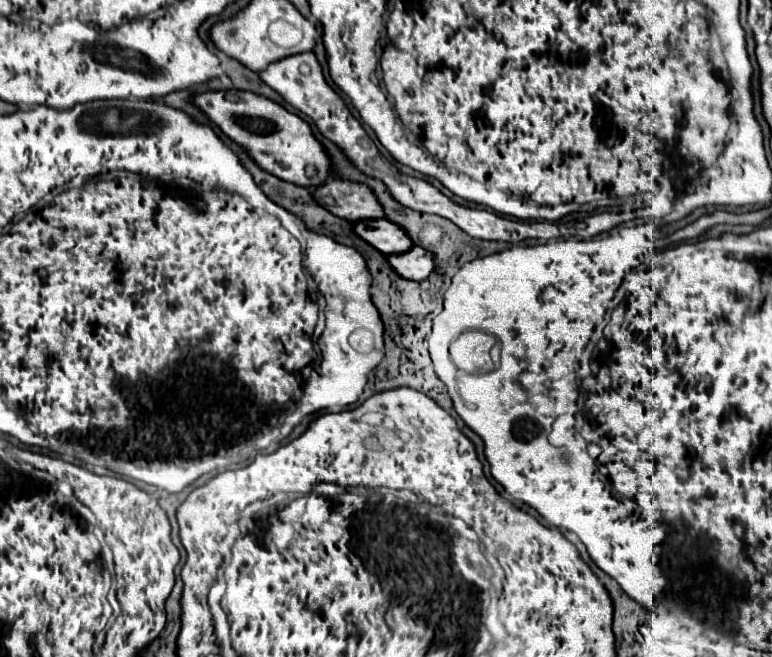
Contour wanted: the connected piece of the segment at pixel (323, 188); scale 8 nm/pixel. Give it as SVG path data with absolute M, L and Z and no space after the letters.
M327 181L313 191L315 201L331 211L333 215L339 215L339 219L347 219L351 223L363 221L363 219L381 219L383 209L377 203L375 195L369 187L351 183L351 181Z

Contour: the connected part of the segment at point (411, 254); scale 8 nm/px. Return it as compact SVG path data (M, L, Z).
M411 247L411 251L407 251L407 253L389 255L387 263L391 263L391 269L399 277L419 281L419 283L429 277L431 269L435 269L433 253L425 251L423 247Z

